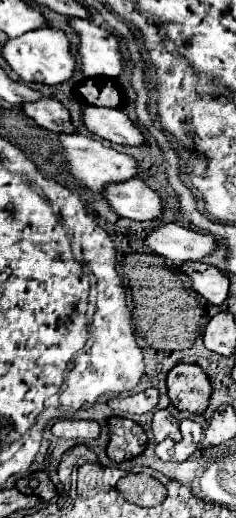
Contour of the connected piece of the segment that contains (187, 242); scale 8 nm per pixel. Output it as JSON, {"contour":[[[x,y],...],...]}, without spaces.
{"contour":[[[165,223],[153,227],[145,235],[145,245],[167,259],[175,259],[175,263],[183,261],[199,261],[215,249],[213,235],[205,235],[193,229],[185,229],[177,223]]]}

